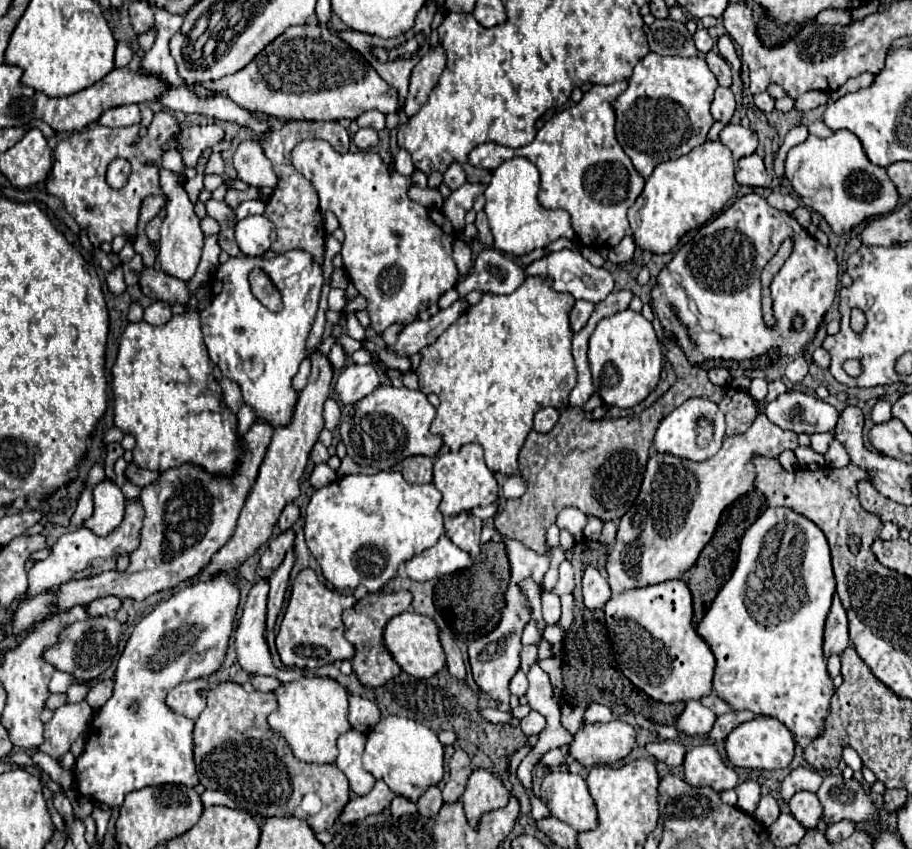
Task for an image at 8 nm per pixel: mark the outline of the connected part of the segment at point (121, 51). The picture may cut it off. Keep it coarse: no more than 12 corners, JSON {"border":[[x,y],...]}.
{"border":[[128,43],[115,50],[115,67],[125,67],[133,57]]}

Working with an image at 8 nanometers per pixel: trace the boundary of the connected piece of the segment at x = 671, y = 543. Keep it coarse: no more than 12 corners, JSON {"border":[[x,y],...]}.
{"border":[[759,413],[703,463],[653,453],[607,557],[611,591],[681,579],[753,457],[797,449]]}

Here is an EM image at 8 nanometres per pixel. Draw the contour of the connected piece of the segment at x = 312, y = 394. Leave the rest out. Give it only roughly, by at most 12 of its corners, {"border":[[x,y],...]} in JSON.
{"border":[[311,353],[311,375],[277,427],[235,535],[207,565],[239,569],[299,497],[323,429],[333,367]]}

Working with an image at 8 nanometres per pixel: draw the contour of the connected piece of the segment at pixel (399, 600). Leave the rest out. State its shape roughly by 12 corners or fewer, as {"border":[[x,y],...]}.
{"border":[[409,591],[369,593],[343,611],[357,679],[375,689],[401,667],[383,643]]}

